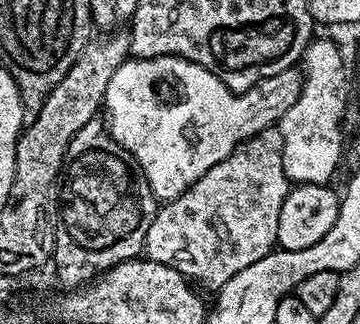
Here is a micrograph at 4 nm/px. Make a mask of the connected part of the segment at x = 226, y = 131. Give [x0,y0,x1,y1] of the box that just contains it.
[103,54,302,203]

